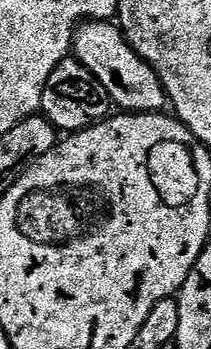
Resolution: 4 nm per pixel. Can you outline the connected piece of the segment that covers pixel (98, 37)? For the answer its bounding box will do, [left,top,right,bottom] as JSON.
[74,20,161,101]

